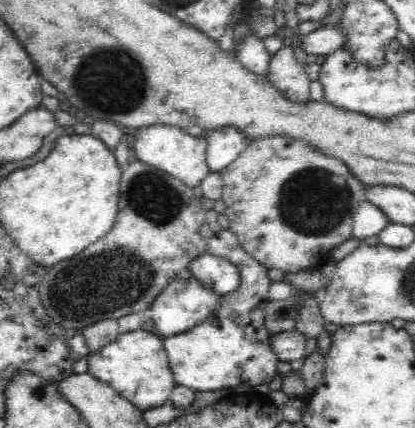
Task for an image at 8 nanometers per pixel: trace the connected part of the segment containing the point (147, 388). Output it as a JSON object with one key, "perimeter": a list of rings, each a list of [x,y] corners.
{"perimeter":[[[138,329],[120,333],[114,342],[89,353],[84,359],[87,374],[116,390],[121,398],[142,412],[164,406],[177,386],[164,351],[163,340],[149,331]]]}

